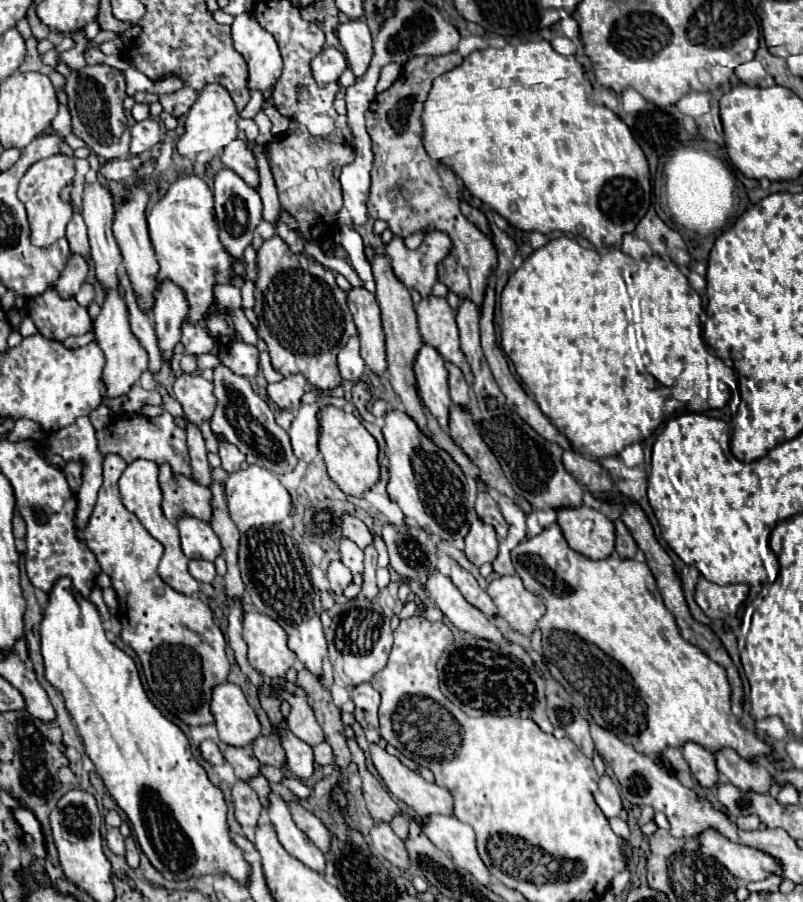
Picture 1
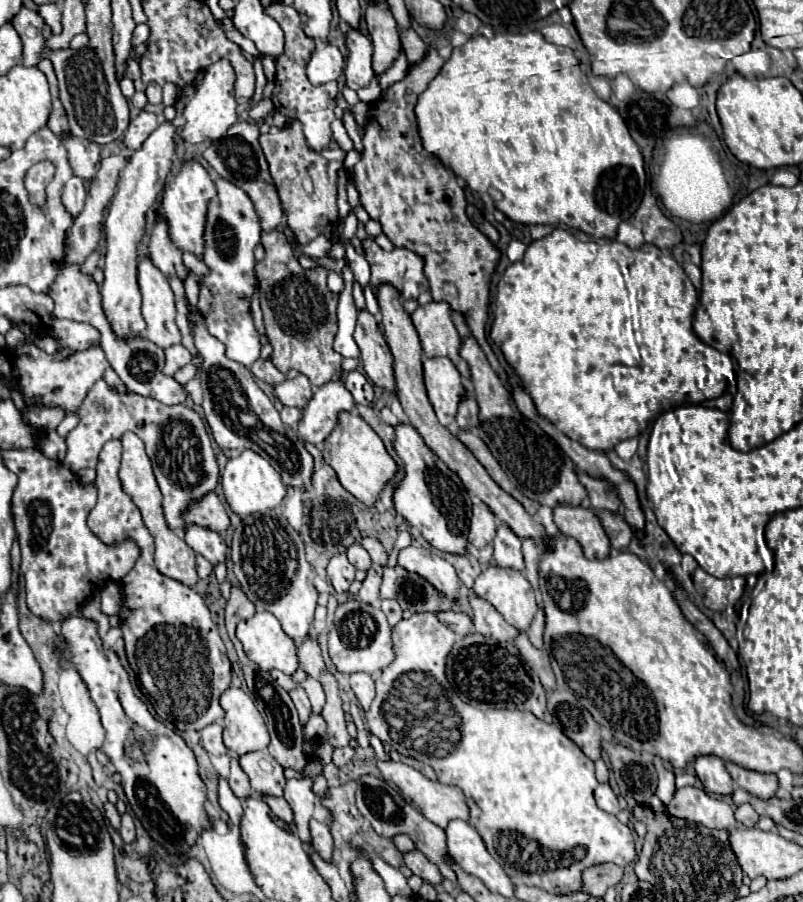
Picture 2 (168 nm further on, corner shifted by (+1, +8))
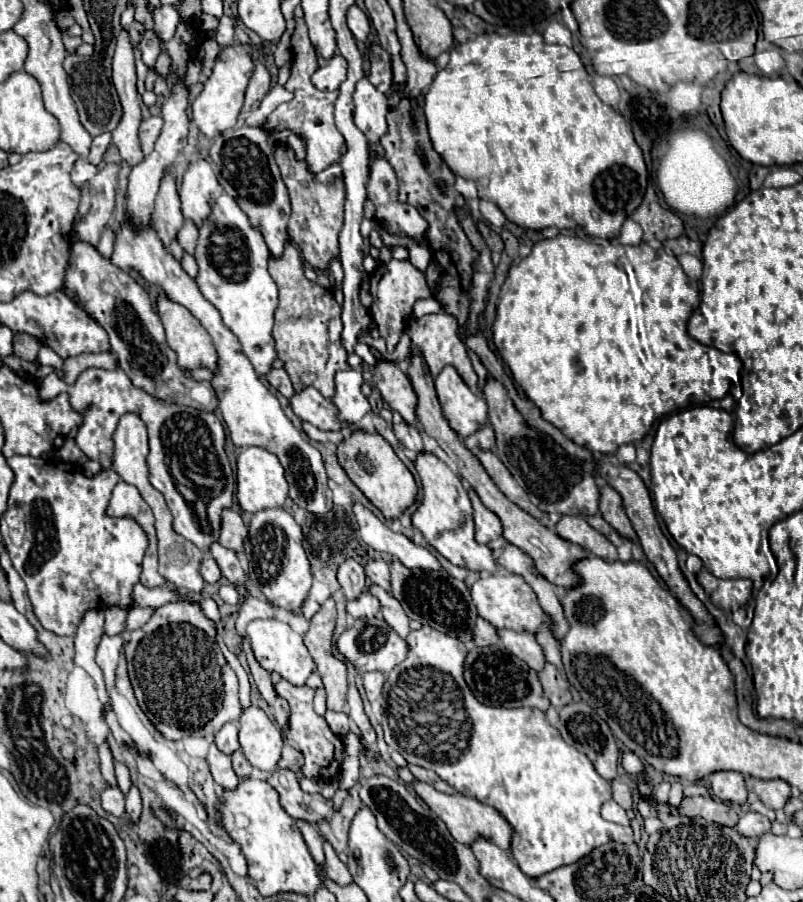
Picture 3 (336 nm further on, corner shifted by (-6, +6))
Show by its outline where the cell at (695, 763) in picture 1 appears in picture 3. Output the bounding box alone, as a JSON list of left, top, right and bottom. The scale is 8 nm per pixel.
[709,770,747,804]

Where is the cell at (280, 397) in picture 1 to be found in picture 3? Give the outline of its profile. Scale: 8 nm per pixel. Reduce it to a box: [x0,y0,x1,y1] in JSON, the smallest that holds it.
[289,386,347,430]

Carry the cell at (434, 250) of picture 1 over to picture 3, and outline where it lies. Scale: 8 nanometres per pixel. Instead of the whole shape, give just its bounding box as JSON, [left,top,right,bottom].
[373,260,433,354]

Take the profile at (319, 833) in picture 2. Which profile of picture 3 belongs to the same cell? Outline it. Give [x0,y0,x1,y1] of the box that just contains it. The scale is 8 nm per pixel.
[323,840,353,886]

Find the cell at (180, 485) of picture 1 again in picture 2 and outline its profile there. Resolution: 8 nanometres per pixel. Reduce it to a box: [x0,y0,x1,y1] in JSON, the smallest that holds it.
[184,492,230,534]

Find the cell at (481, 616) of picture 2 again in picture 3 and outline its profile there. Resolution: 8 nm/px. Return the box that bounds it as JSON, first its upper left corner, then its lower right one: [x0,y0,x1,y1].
[497,630,543,672]

